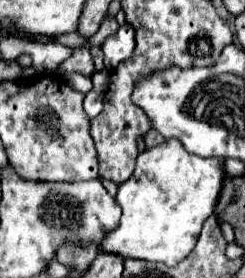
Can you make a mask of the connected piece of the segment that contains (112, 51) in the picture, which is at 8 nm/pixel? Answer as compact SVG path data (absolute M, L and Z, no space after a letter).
M121 24L119 30L103 42L103 54L105 54L105 68L117 68L119 62L131 58L135 50L135 30L129 24Z

